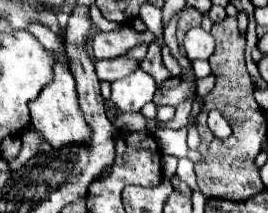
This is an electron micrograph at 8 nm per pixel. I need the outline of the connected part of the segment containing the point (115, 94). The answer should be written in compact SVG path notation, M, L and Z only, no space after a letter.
M137 69L111 83L111 101L121 111L141 111L141 107L153 99L155 91L157 83L153 83L153 77Z

